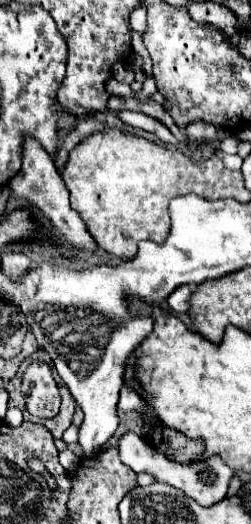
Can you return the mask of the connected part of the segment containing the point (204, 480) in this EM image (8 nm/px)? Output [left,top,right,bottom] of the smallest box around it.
[119,432,233,506]

